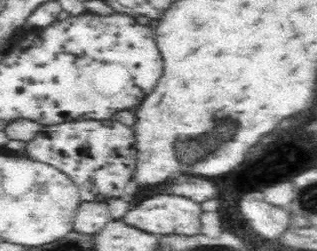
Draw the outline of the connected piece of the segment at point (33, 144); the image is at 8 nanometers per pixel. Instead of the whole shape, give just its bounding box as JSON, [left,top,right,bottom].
[26,119,135,202]

